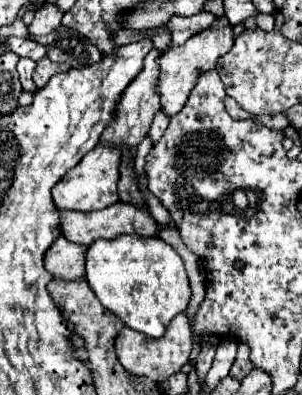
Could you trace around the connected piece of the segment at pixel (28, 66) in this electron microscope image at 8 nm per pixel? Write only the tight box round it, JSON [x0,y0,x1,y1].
[18,58,36,92]

